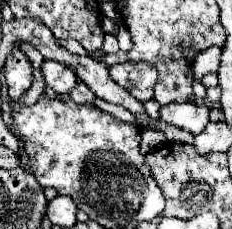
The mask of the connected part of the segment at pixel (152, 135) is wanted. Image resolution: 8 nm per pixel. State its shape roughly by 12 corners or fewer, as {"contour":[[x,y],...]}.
{"contour":[[142,131],[140,153],[146,155],[164,143],[158,131]]}

